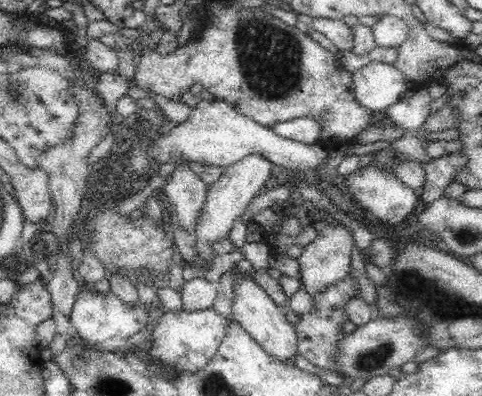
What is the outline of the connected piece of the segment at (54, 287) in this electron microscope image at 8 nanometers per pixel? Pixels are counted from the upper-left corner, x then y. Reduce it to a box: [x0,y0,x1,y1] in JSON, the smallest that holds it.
[47,254,79,318]

